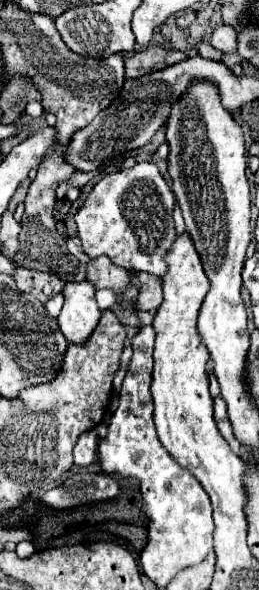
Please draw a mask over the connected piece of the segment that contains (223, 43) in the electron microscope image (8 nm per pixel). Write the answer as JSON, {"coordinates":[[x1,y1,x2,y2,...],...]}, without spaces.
{"coordinates":[[218,25,210,35,210,45,220,53,234,53,238,47,238,31,232,25]]}

